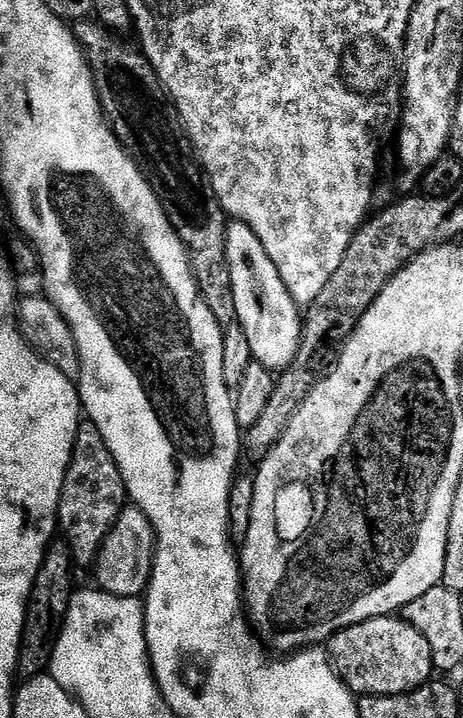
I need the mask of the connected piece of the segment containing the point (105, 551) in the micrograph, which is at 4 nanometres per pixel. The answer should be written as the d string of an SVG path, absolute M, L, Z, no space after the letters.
M125 507L116 525L108 533L94 560L95 582L101 589L114 596L139 597L148 587L152 576L154 537L151 522L135 507Z

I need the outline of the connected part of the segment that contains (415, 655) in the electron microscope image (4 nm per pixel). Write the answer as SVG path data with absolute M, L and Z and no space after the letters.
M395 615L375 616L336 632L327 641L326 655L340 681L357 698L401 696L415 692L434 676L430 642L426 642L426 638L418 634L414 625Z

